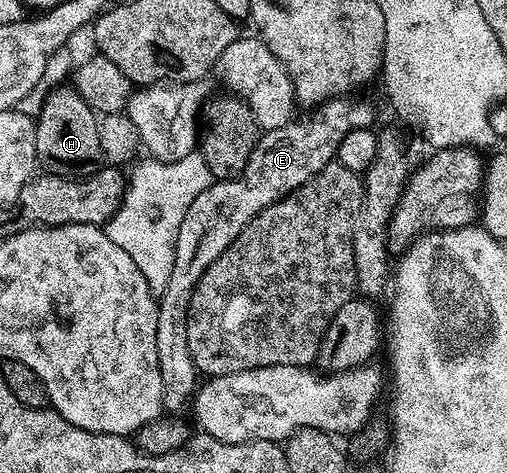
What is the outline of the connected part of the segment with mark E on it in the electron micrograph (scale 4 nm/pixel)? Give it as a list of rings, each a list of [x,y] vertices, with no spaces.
[[[361,94],[337,96],[316,105],[310,112],[313,113],[306,120],[297,118],[287,126],[279,126],[279,130],[264,133],[244,170],[230,180],[214,180],[184,215],[175,242],[171,278],[157,302],[155,350],[159,358],[161,407],[166,413],[181,414],[184,408],[186,411],[199,387],[199,373],[191,358],[191,350],[187,350],[187,314],[199,278],[203,278],[211,262],[215,262],[215,258],[239,238],[243,226],[247,226],[251,218],[303,186],[303,182],[315,178],[323,166],[334,163],[343,138],[347,138],[351,130],[373,128],[373,119],[377,116],[372,102],[364,100]]]

